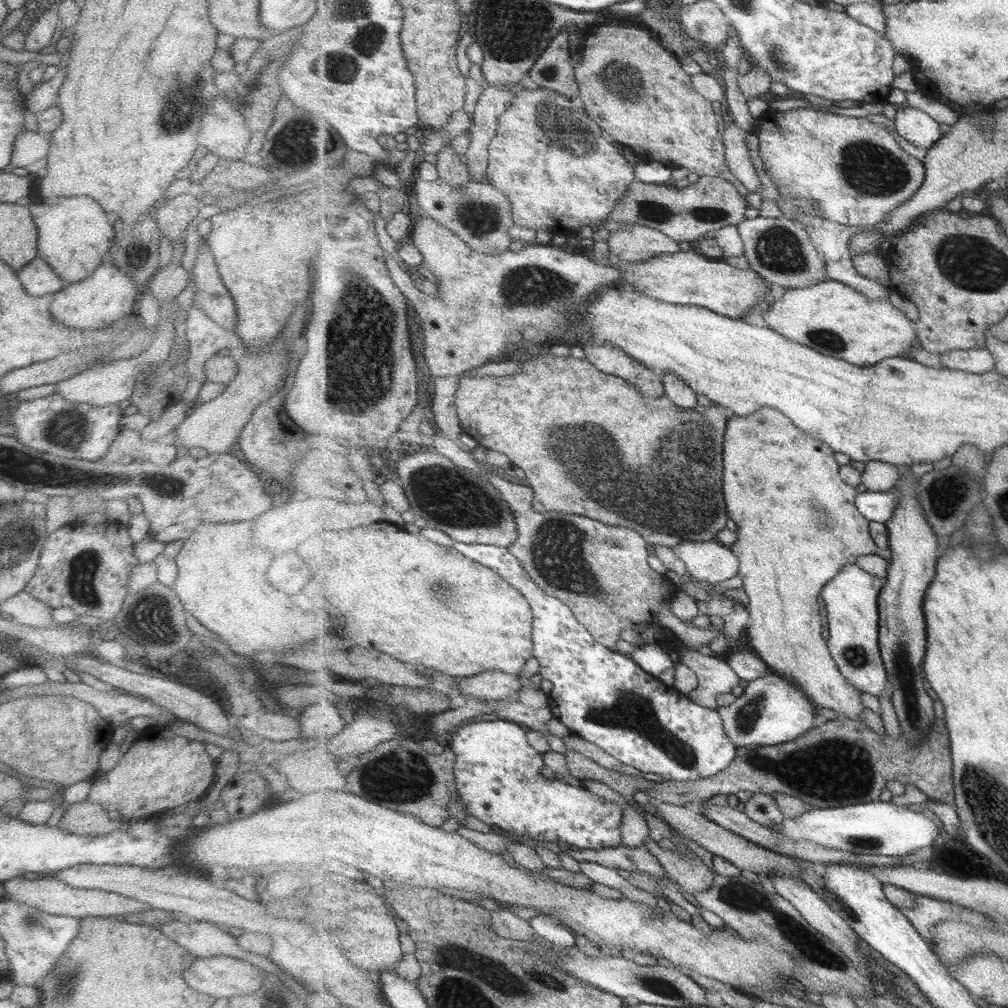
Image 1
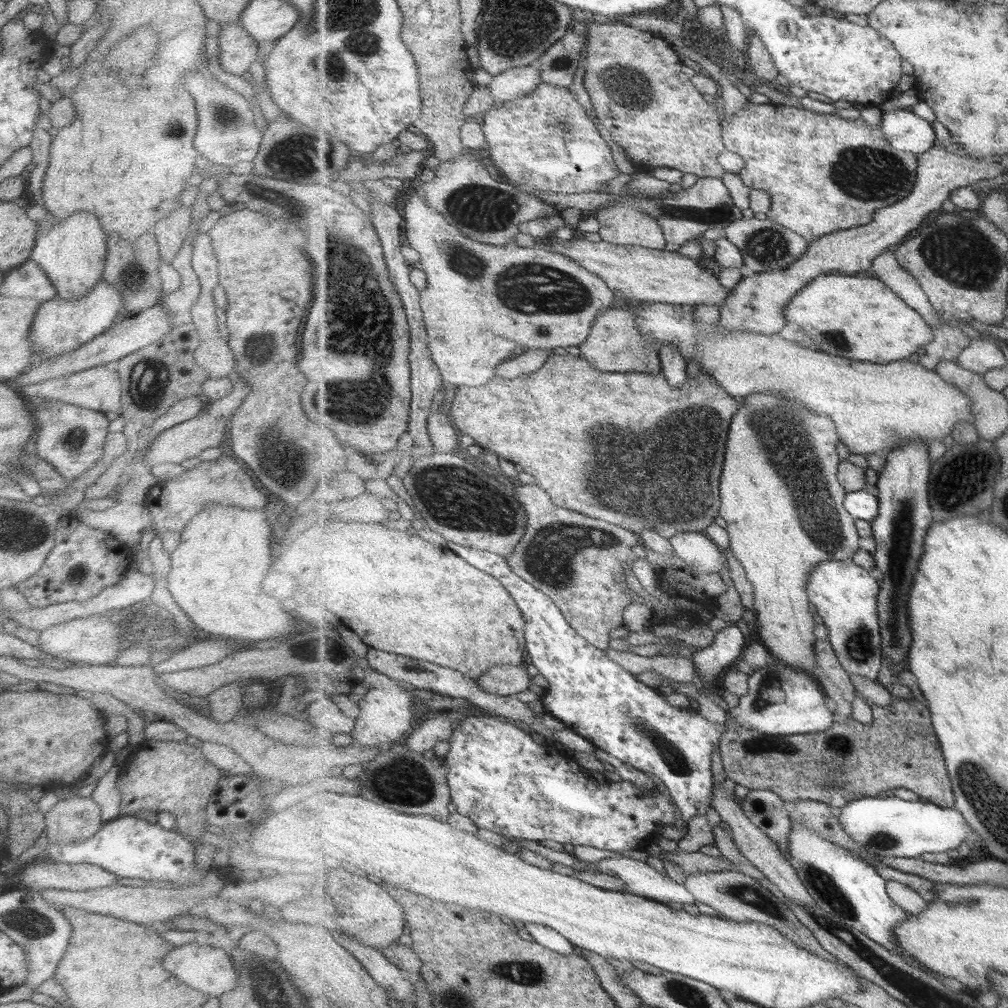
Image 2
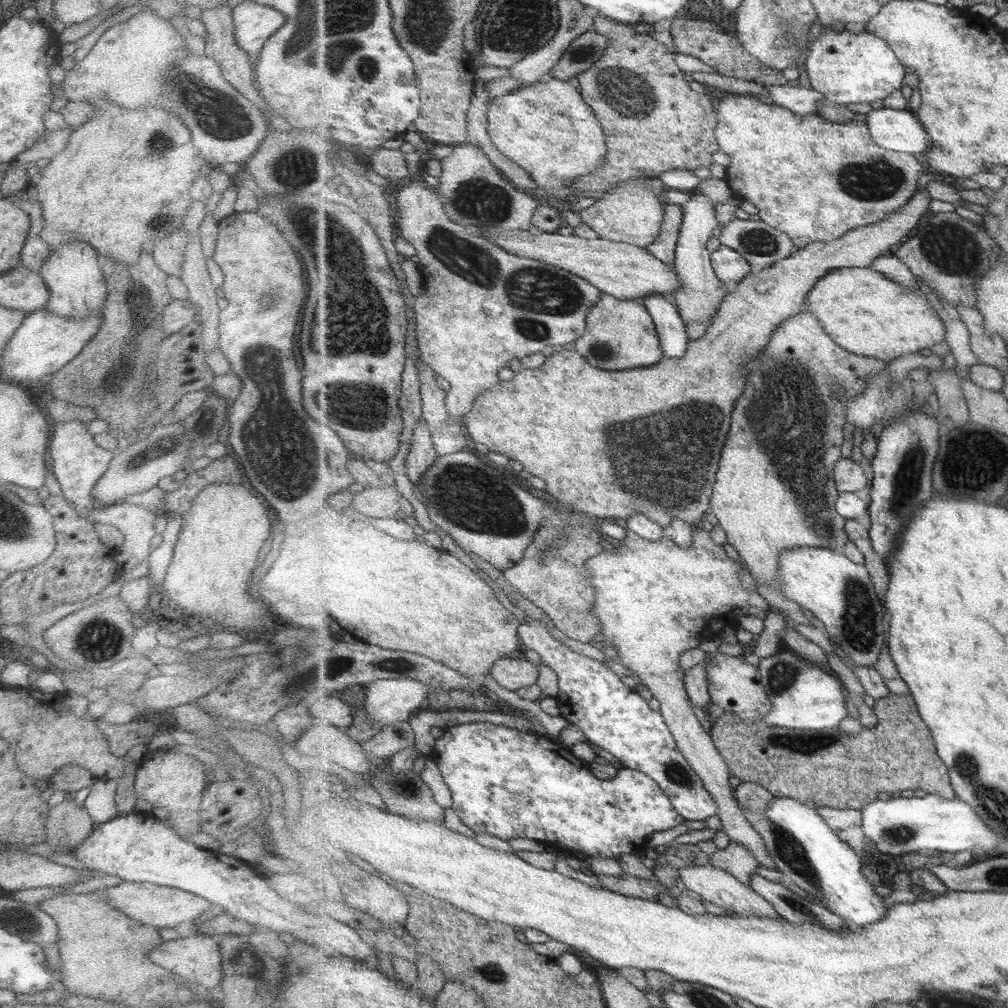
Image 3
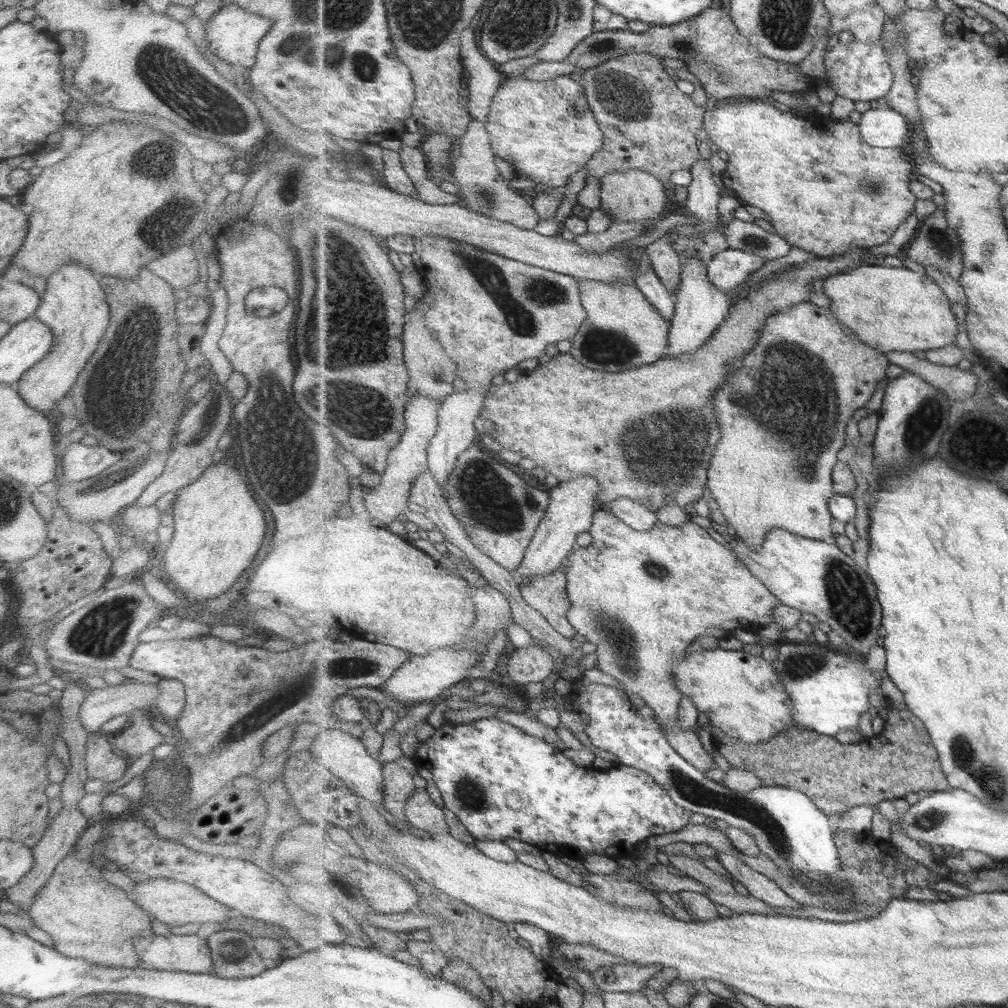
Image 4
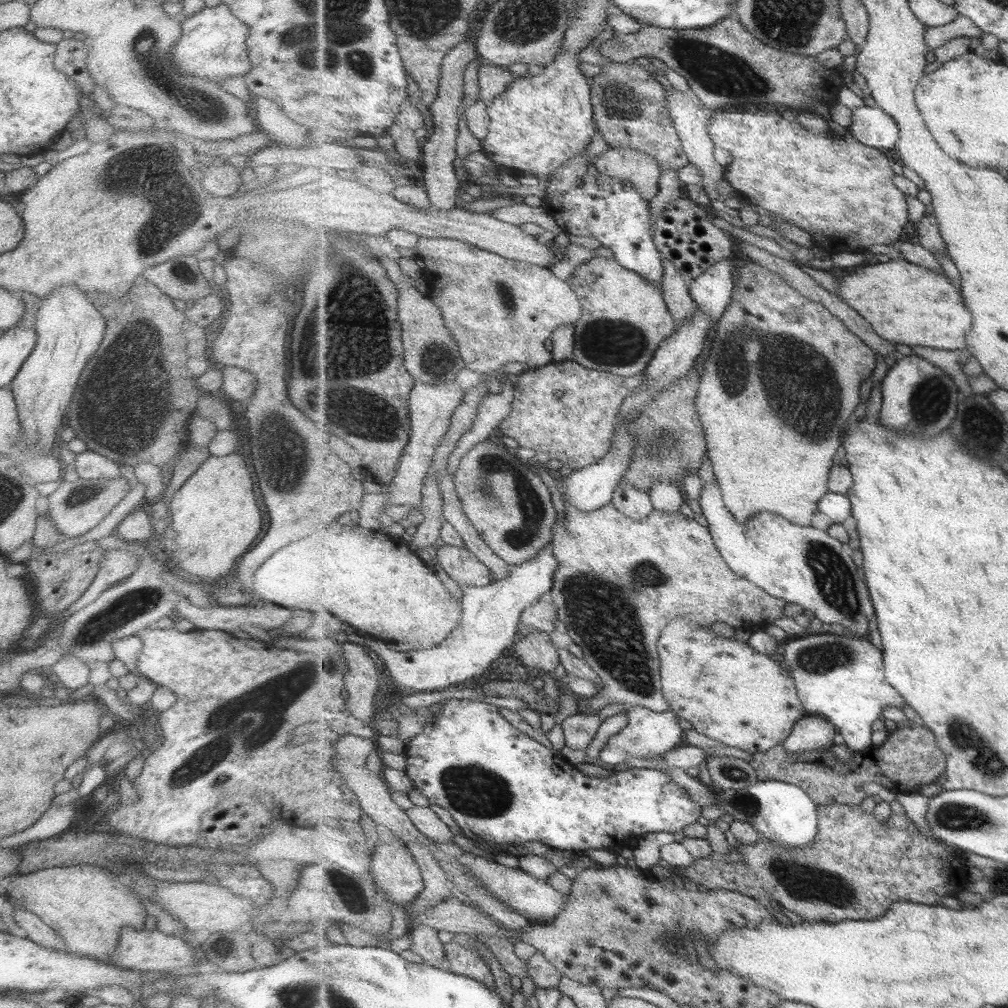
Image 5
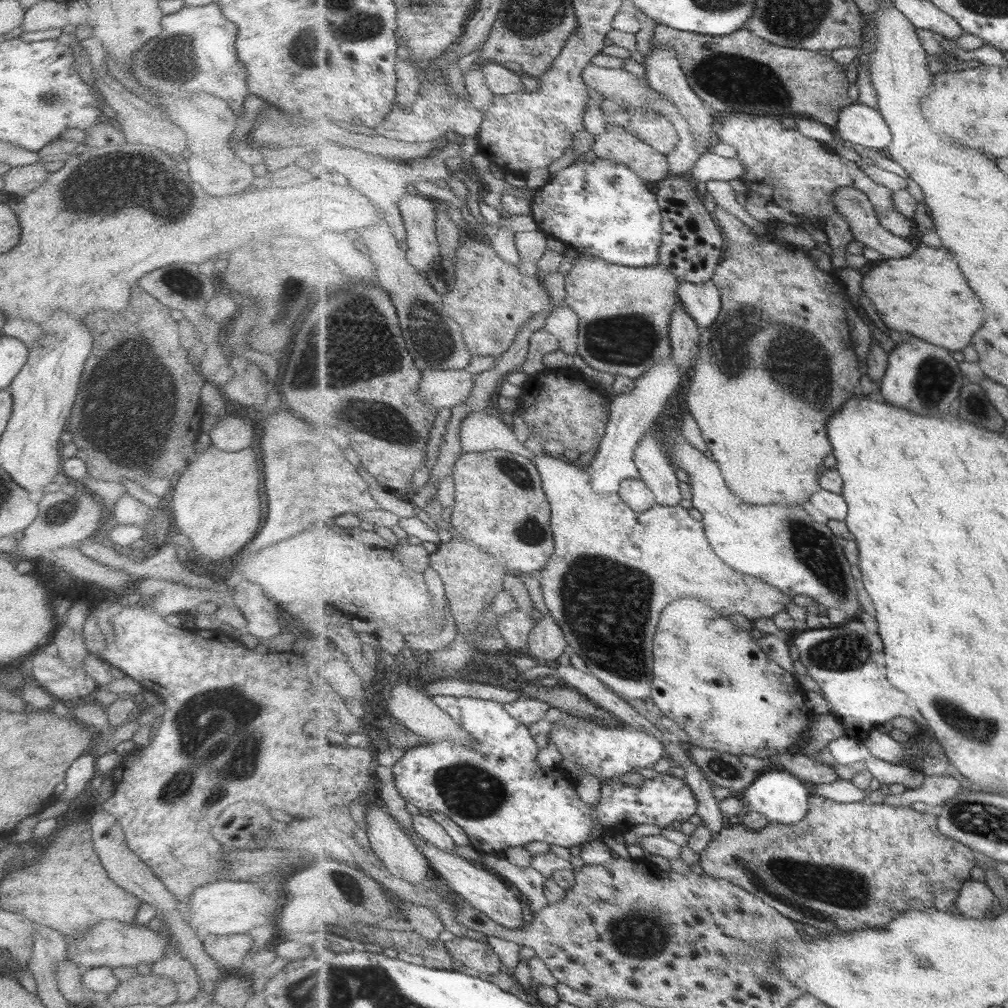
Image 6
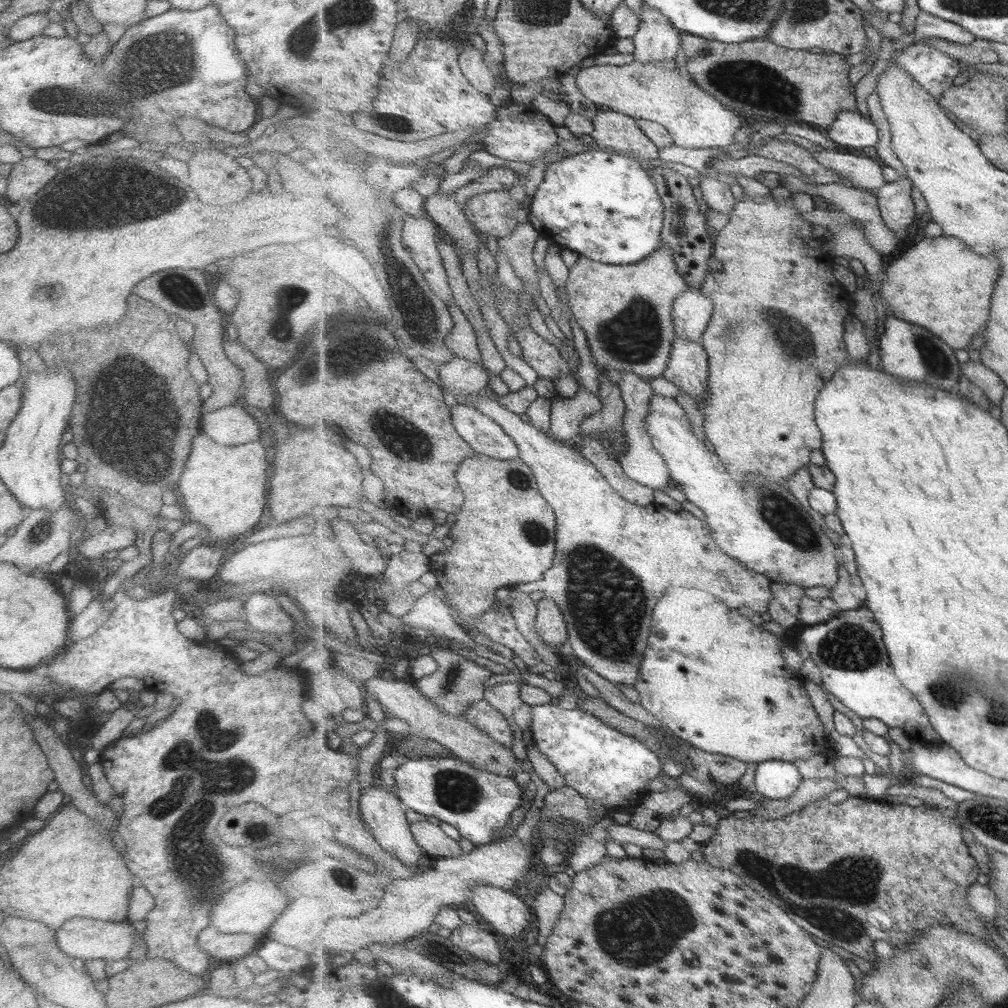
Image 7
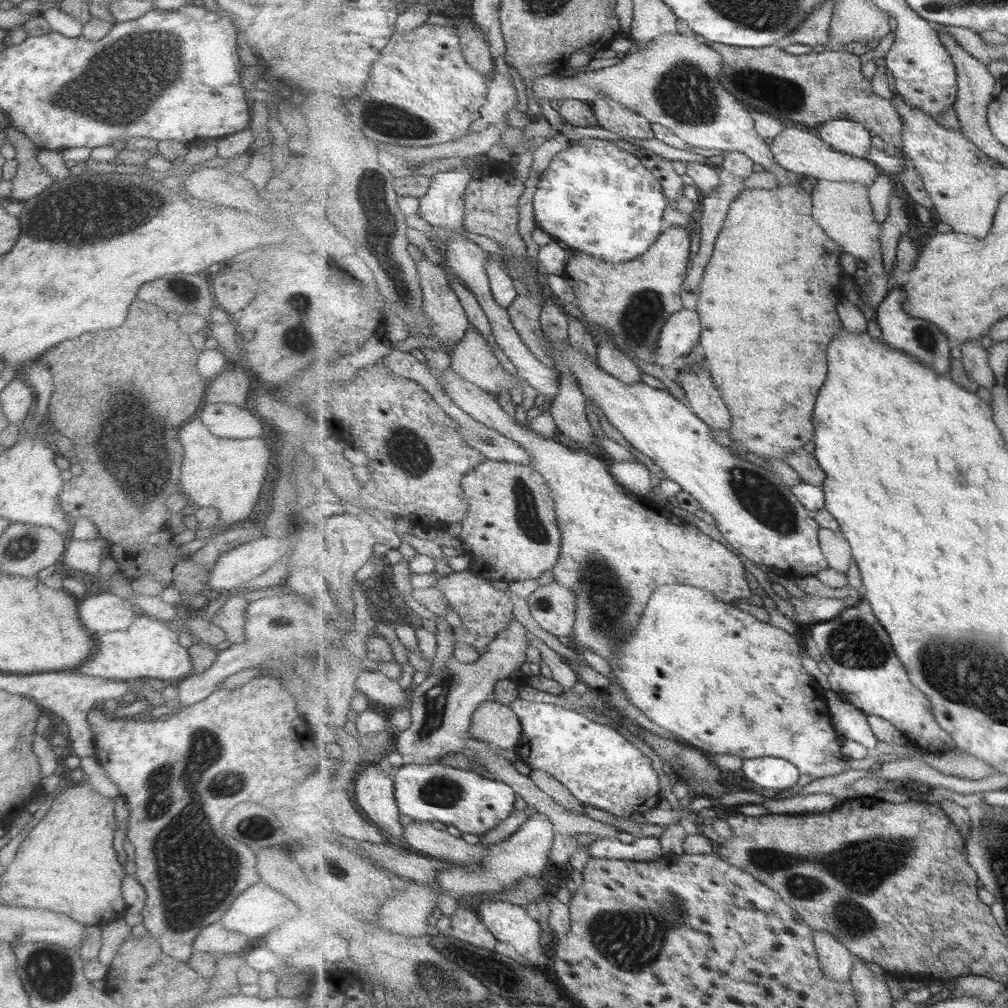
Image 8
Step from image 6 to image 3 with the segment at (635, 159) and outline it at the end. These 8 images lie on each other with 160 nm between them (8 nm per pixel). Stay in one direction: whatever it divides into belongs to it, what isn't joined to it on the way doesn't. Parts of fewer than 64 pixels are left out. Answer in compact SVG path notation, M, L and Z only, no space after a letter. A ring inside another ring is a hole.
M625 181L612 192L604 194L587 209L577 212L582 223L589 226L599 237L646 248L660 235L665 221L665 206L656 192L641 181Z

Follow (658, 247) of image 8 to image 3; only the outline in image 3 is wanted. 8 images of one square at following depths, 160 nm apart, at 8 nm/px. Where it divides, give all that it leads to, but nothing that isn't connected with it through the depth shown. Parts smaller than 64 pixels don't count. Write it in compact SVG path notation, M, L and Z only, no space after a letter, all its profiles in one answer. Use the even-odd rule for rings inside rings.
M604 293L589 309L588 329L575 342L579 351L595 368L608 371L625 371L652 367L666 356L661 346L656 321L640 300L621 300Z

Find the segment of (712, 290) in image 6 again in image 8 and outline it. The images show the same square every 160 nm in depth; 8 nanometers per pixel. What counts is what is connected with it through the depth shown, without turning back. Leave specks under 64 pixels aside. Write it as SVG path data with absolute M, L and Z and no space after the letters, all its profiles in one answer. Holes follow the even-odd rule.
M683 308L671 315L661 329L654 352L659 366L677 366L700 342L702 324L697 310Z

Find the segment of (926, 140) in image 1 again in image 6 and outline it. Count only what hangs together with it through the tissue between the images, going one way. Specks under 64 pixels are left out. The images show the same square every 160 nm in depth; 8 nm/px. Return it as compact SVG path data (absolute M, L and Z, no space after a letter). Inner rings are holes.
M854 102L843 109L833 129L844 140L885 153L892 144L892 129L880 110Z

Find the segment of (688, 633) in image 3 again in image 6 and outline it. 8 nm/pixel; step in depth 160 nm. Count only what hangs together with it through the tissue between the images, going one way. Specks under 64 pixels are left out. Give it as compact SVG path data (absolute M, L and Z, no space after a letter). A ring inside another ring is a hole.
M545 453L536 454L534 458L534 464L537 469L540 470L540 475L543 478L543 486L545 495L549 498L549 503L552 506L552 529L554 532L554 540L556 541L556 551L553 557L549 560L547 567L539 573L540 588L542 589L542 596L544 597L546 606L549 610L549 614L561 625L563 632L570 650L574 651L582 660L586 663L589 672L601 679L604 684L609 686L613 691L620 695L643 702L645 698L649 698L652 695L652 682L654 677L654 640L655 630L657 630L657 624L659 624L659 616L661 612L665 610L667 604L671 604L673 600L679 600L679 598L685 598L685 596L693 596L693 598L699 598L699 600L705 600L707 604L711 604L713 608L717 608L719 612L725 616L729 614L742 614L751 617L753 620L757 618L773 618L780 612L787 610L787 604L791 602L789 594L784 593L780 588L771 586L765 581L753 577L746 576L745 574L738 572L736 569L729 567L729 564L725 564L716 552L713 550L712 544L709 542L706 535L706 524L704 521L695 520L689 509L681 507L681 505L665 506L655 504L649 510L645 512L637 512L627 505L620 494L597 494L593 490L591 484L591 473L587 470L587 467L579 468L576 461L568 461L561 456L555 458L555 456L549 456Z

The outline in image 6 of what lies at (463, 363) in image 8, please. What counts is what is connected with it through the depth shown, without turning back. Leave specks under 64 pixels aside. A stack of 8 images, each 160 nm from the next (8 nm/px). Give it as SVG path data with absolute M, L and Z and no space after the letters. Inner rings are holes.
M464 369L426 370L420 384L420 397L435 414L439 408L453 408L472 395L476 375Z

